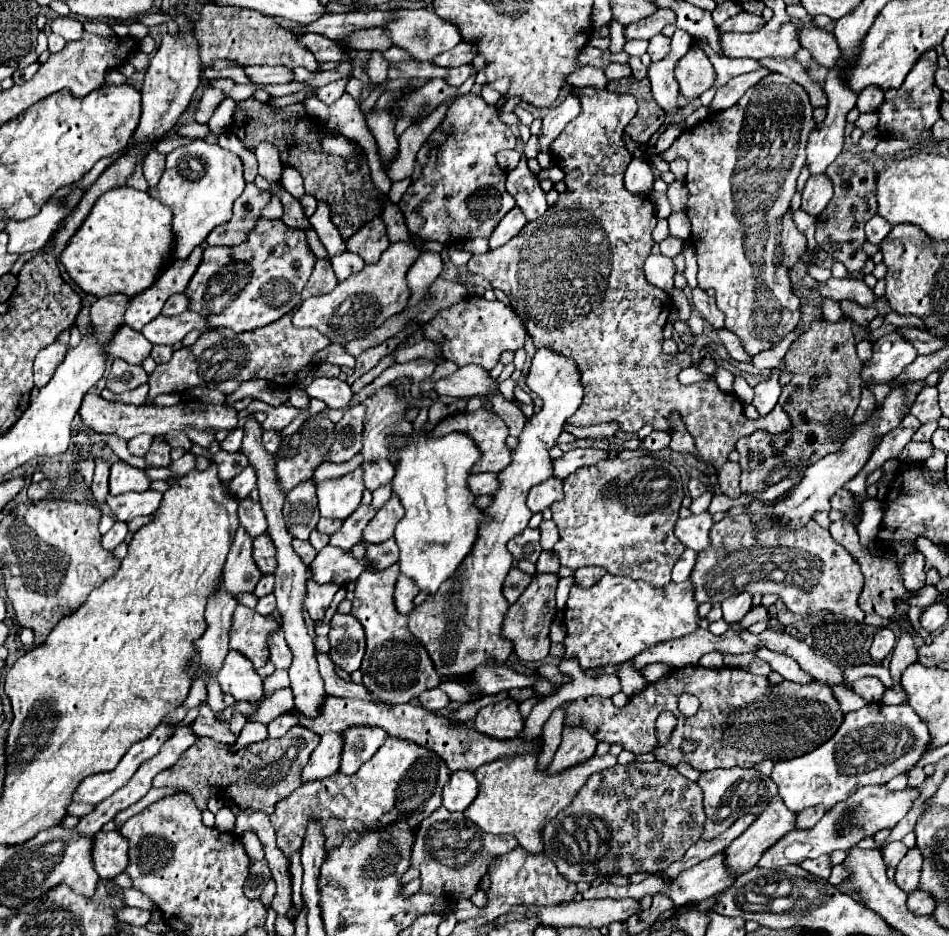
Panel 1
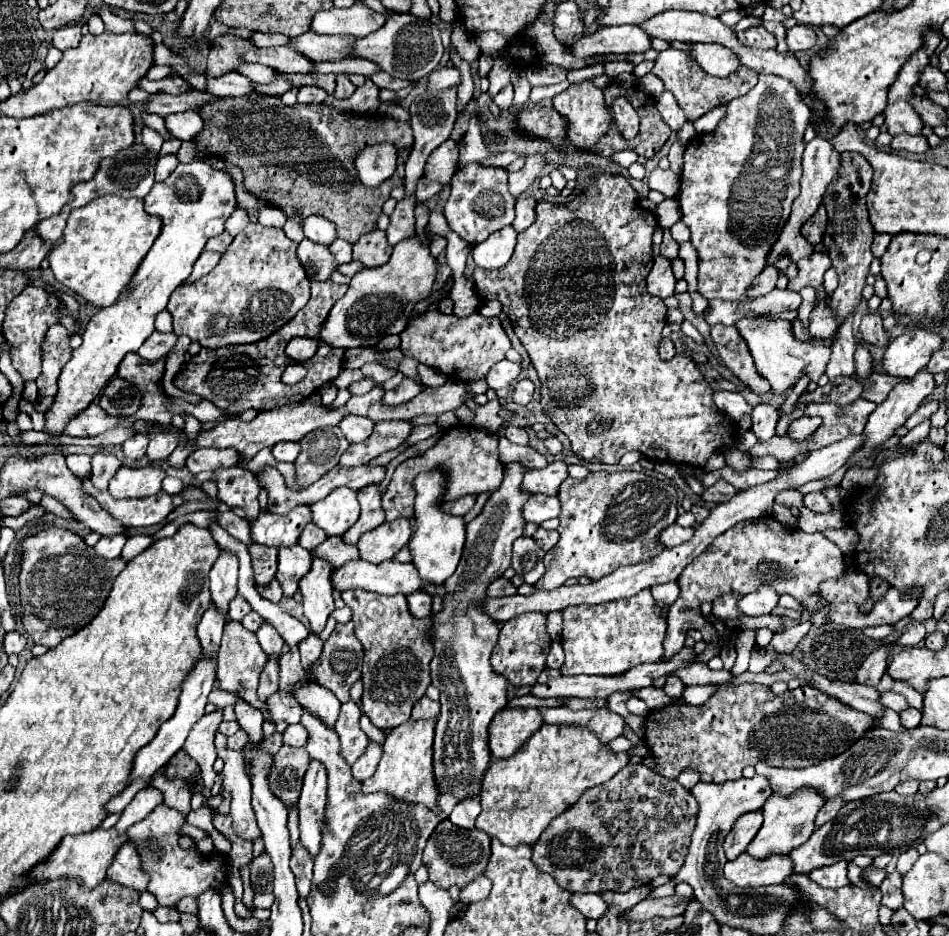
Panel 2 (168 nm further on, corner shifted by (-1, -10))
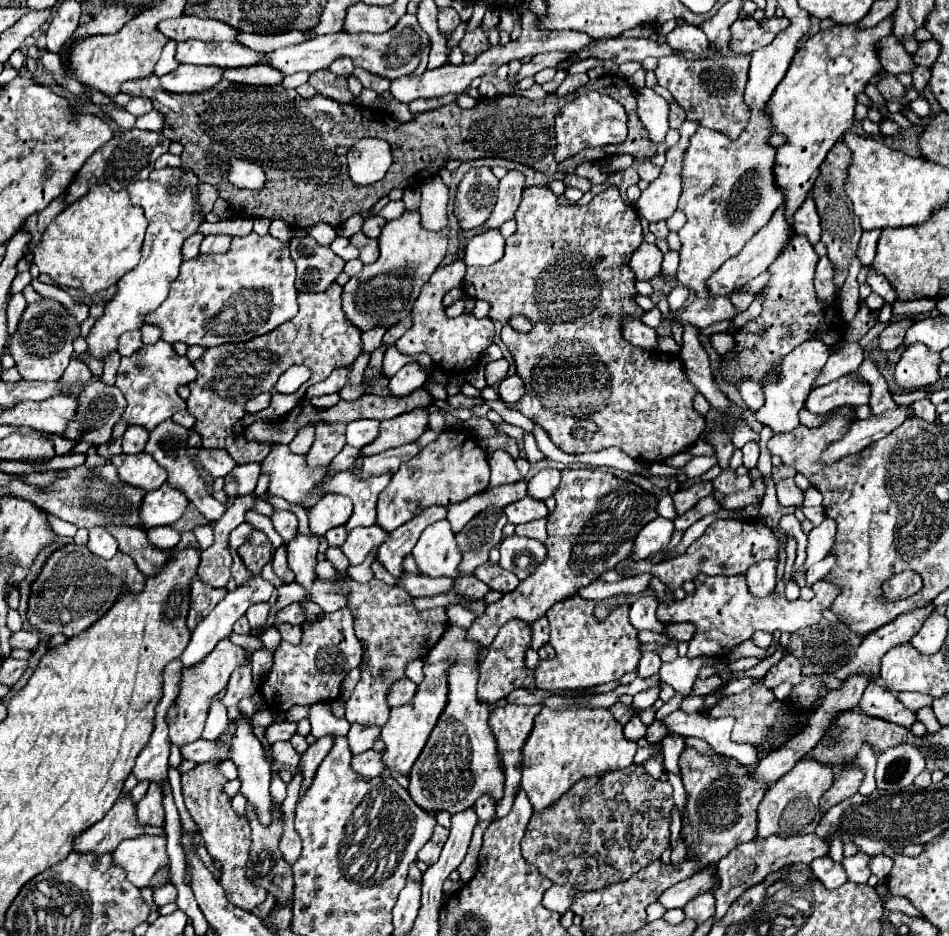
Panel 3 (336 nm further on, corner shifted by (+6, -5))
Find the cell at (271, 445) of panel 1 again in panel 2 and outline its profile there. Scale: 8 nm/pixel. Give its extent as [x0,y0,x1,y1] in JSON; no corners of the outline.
[272,443,300,461]

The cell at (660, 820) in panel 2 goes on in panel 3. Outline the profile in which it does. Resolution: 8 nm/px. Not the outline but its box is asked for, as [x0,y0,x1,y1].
[521,764,675,892]

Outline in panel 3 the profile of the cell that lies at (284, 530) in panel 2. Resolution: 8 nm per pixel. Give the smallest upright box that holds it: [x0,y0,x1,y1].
[229,522,255,550]

